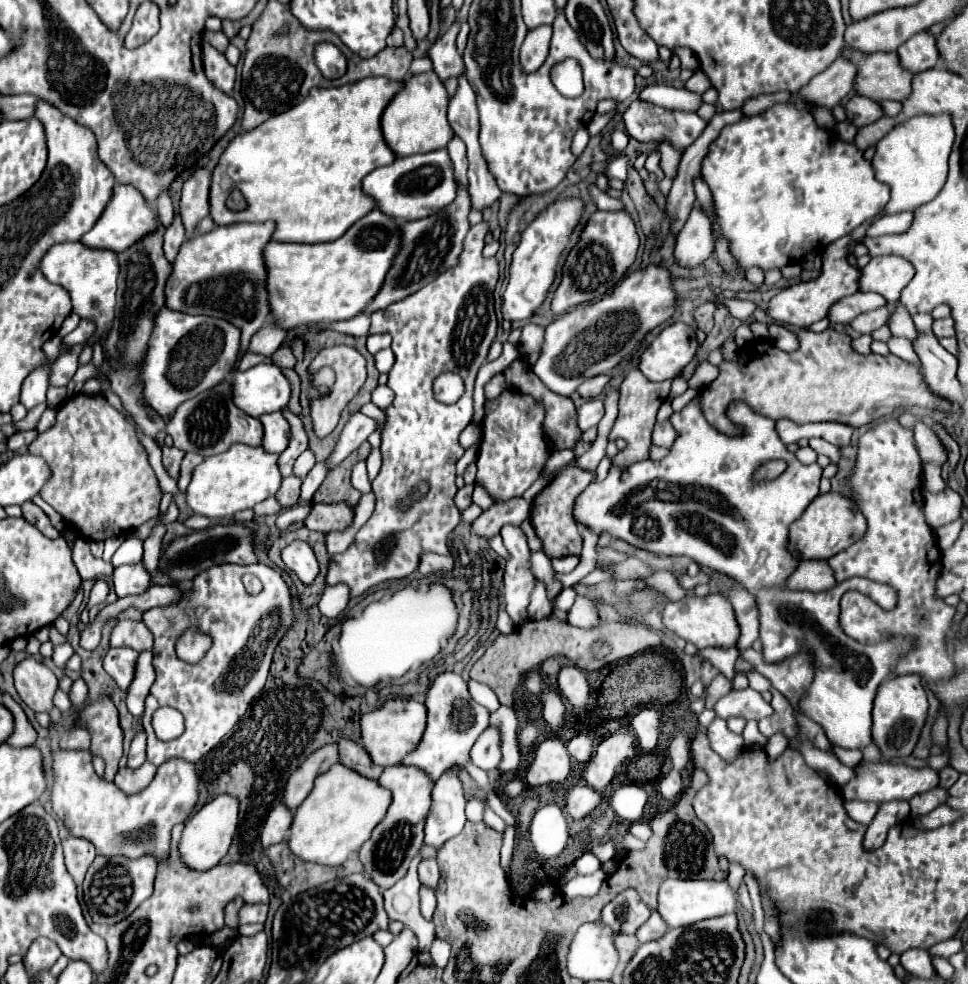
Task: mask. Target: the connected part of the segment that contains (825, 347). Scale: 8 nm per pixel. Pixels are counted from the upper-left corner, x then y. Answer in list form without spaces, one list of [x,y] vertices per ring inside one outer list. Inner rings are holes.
[[[828,328],[824,332],[812,332],[812,330],[794,330],[800,346],[794,352],[784,352],[776,348],[770,340],[752,340],[738,348],[738,360],[736,362],[724,362],[720,364],[720,376],[708,384],[700,392],[700,408],[706,420],[718,428],[720,432],[728,436],[736,436],[738,428],[732,426],[732,422],[726,416],[726,410],[730,402],[742,400],[746,402],[756,414],[766,416],[770,420],[792,420],[796,424],[808,424],[808,422],[840,422],[848,424],[852,428],[864,426],[880,416],[888,416],[894,412],[894,408],[906,408],[906,406],[922,406],[930,410],[940,408],[940,398],[934,396],[928,386],[924,384],[924,378],[920,370],[898,356],[880,356],[880,354],[858,354],[852,348],[852,338],[848,334],[840,334],[834,328]]]

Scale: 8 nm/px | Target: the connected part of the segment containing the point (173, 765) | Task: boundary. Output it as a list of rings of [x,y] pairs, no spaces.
[[[54,750],[52,752],[52,810],[54,814],[70,828],[74,836],[86,838],[96,846],[98,854],[104,856],[126,856],[140,858],[142,854],[154,854],[158,860],[168,854],[170,848],[170,830],[178,822],[186,822],[196,800],[198,800],[198,774],[196,766],[186,760],[168,760],[158,766],[158,772],[148,788],[140,794],[126,796],[114,786],[114,782],[104,782],[92,768],[92,756],[88,750]]]

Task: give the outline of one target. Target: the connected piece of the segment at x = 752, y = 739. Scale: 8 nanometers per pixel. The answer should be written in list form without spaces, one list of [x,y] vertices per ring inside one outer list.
[[[750,720],[746,724],[746,728],[744,728],[744,732],[742,732],[742,738],[744,738],[744,744],[746,746],[766,746],[766,736],[762,736],[760,734],[760,730],[758,730],[757,721]]]

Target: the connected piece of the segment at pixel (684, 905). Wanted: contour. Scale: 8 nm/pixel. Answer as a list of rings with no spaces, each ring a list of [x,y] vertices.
[[[666,880],[658,890],[658,914],[670,928],[686,928],[706,918],[732,914],[736,910],[736,898],[726,880]]]

